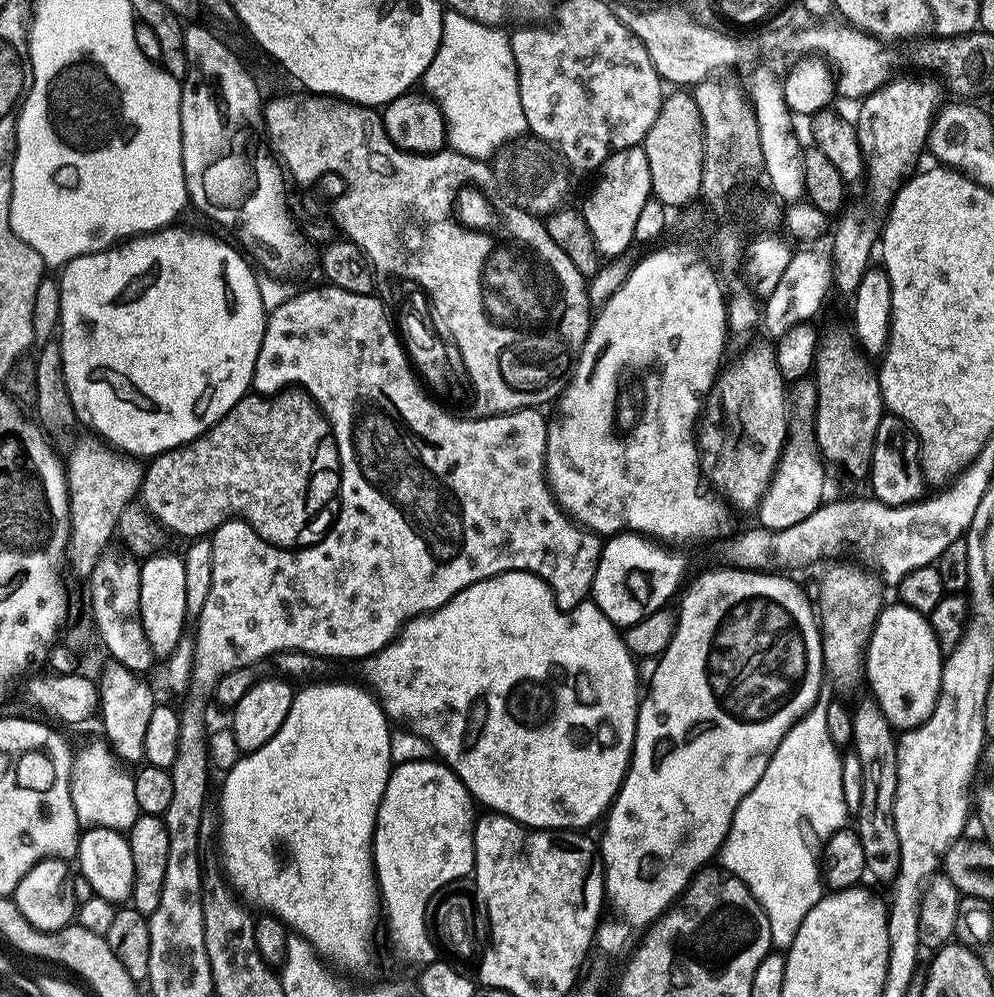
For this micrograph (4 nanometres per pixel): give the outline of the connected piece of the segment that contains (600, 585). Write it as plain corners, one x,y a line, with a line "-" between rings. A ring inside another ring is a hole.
627,530
603,541
590,596
612,624
637,623
663,609
669,603
667,600
681,591
688,560
668,548
671,547

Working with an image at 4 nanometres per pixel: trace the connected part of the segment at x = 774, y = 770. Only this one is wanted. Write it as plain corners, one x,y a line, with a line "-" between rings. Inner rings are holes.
827,699
817,700
815,706
784,735
782,742
778,742
762,778
758,778
754,790
742,798
732,819
732,828
718,853
723,871
740,879
762,906
770,922
770,938
780,950
791,946
798,934
798,926
802,926
802,918
806,918
820,900
824,844
850,820
842,786
842,752
826,728
827,704

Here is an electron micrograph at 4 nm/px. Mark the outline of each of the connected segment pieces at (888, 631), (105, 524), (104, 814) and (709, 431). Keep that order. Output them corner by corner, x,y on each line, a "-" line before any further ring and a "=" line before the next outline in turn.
899,602
881,608
880,617
868,640
866,649
866,676
872,687
871,699
878,702
882,714
891,722
893,729
917,728
936,705
940,693
940,675
944,660
929,617
915,612
=
77,439
76,447
66,458
68,482
68,526
66,529
66,560
76,576
91,577
94,566
105,555
110,538
122,510
137,499
144,468
136,458
119,454
106,447
99,439
=
103,739
79,749
72,764
70,798
74,806
76,821
84,828
112,828
124,832
132,828
142,814
134,796
133,773
128,771
113,755
=
756,342
739,356
741,356
740,360
732,368
728,370
726,368
721,373
707,397
706,411
702,416
703,427
698,432
698,448
700,471
703,479
707,483
708,480
712,483
713,490
717,492
715,495
729,509
737,508
740,512
752,514
760,507
760,500
767,492
768,483
776,473
776,463
780,461
780,454
784,451
784,445
789,439
790,404
786,396
784,400
786,382
776,365
775,353
769,347
767,349

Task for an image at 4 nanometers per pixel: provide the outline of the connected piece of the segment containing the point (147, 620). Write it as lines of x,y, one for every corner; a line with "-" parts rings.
161,551
147,557
140,564
140,613
142,630
150,638
152,652
158,658
166,658
180,639
185,637
184,619
190,616
186,606
186,570
179,555

